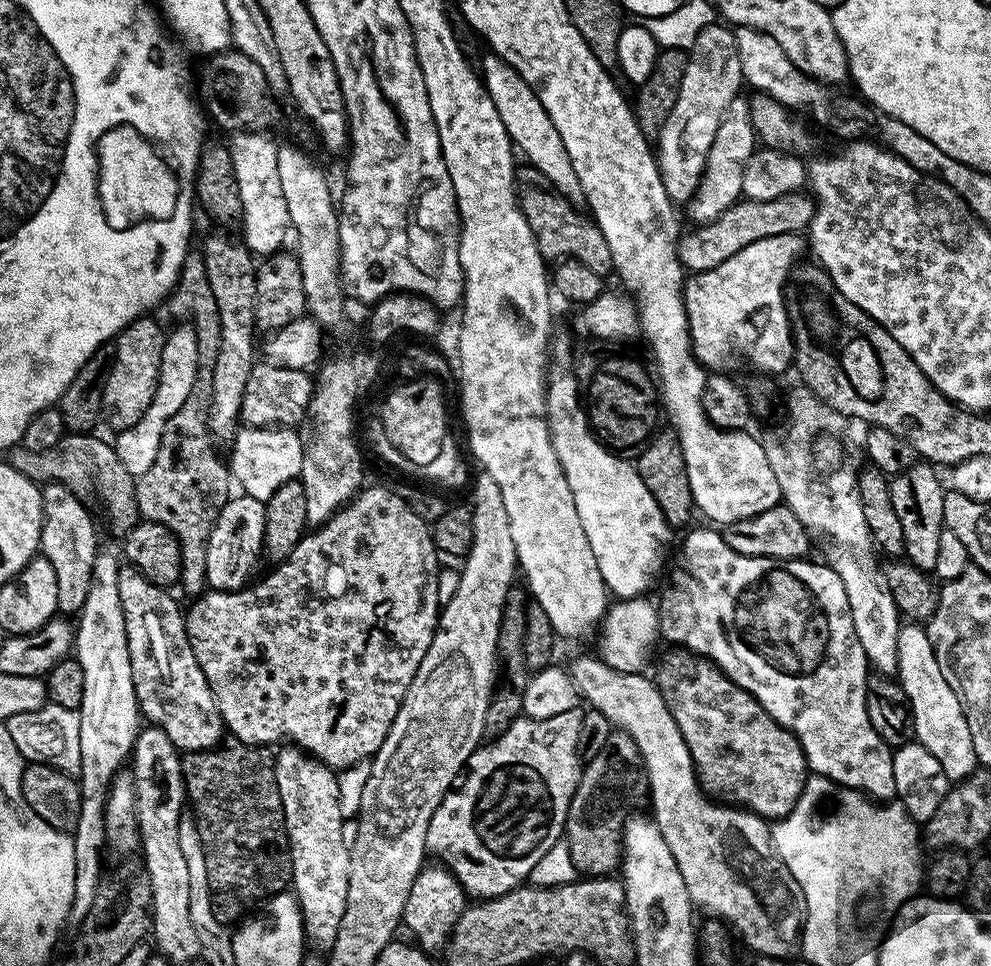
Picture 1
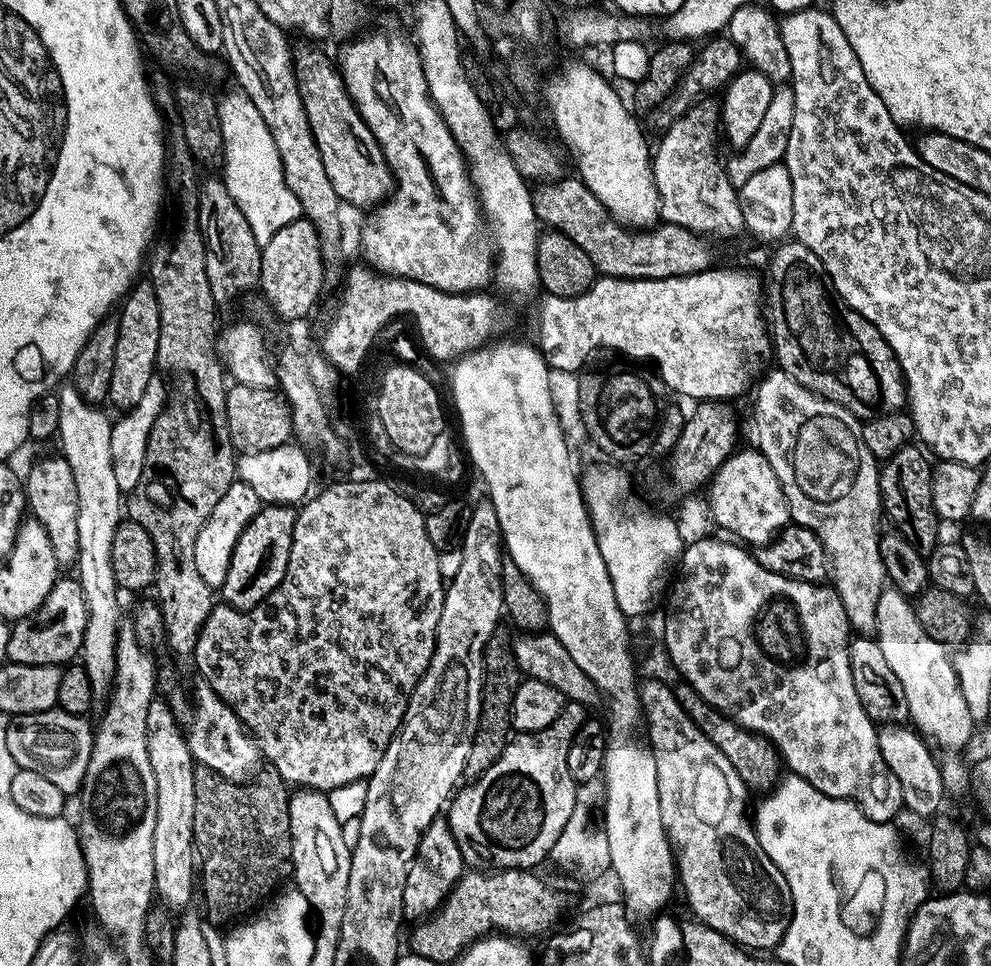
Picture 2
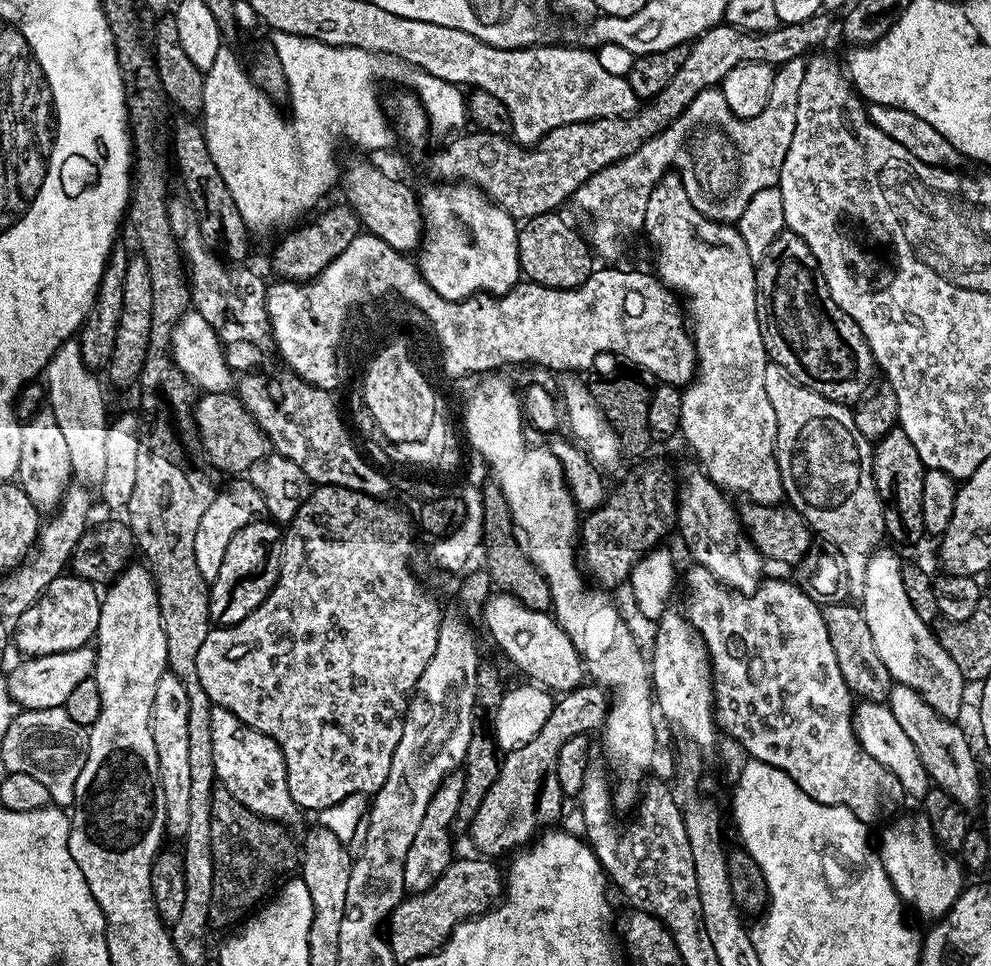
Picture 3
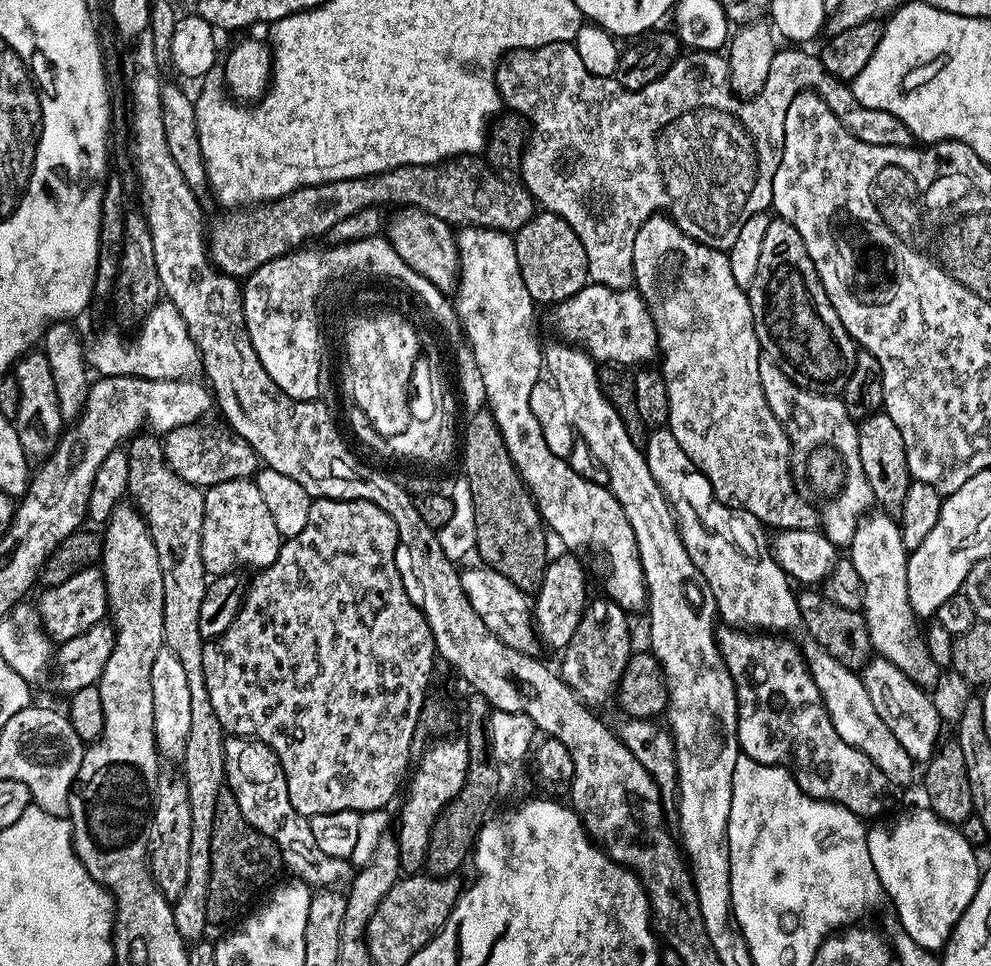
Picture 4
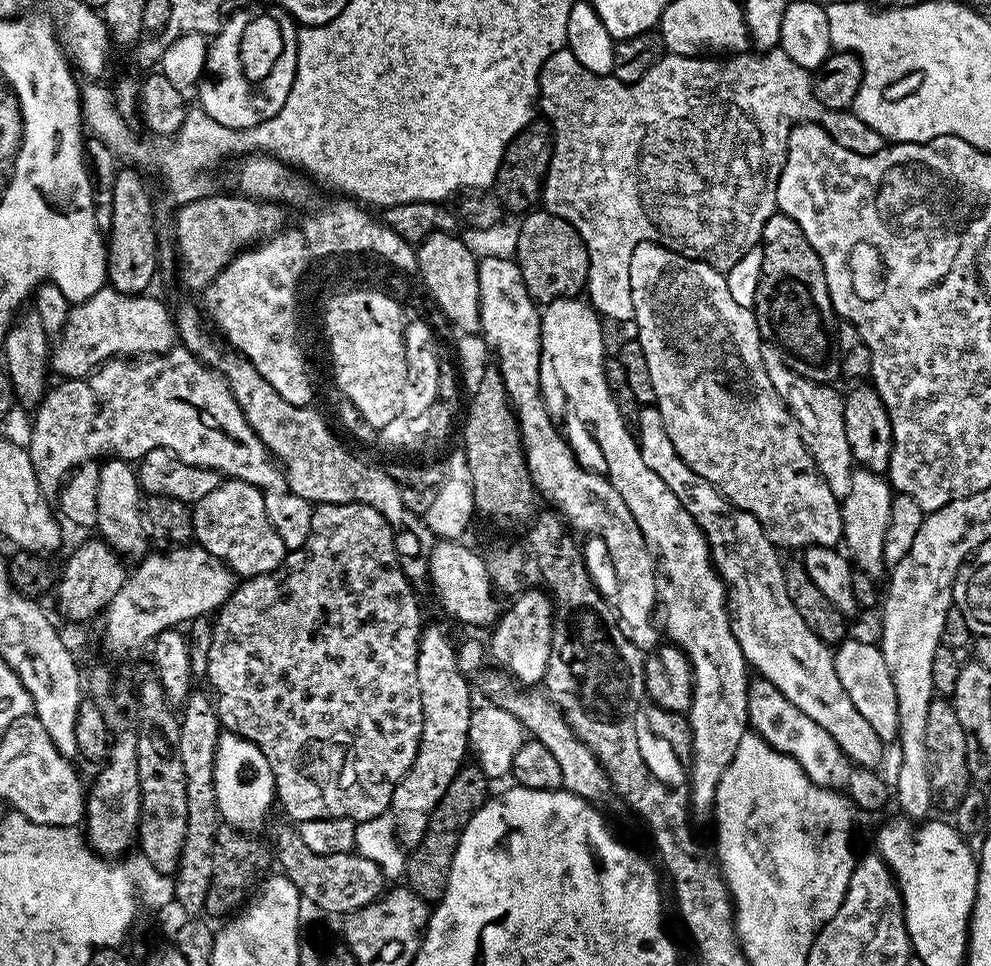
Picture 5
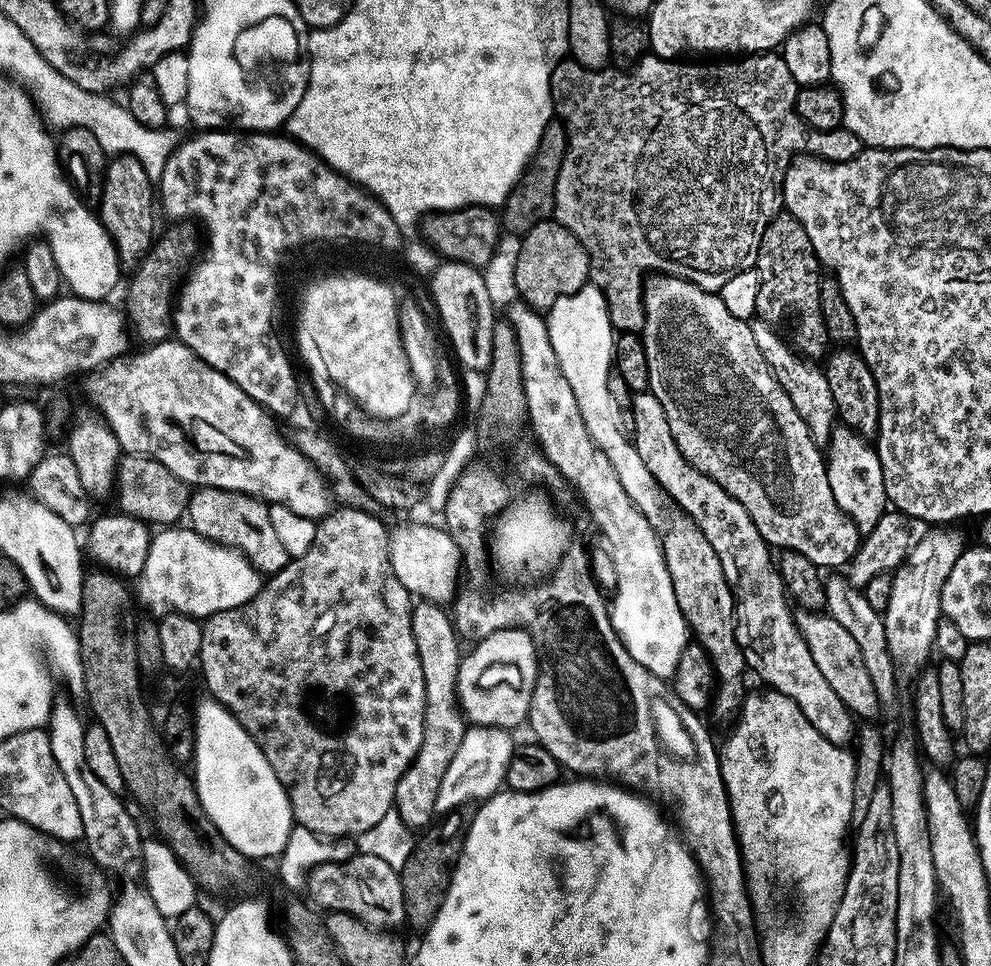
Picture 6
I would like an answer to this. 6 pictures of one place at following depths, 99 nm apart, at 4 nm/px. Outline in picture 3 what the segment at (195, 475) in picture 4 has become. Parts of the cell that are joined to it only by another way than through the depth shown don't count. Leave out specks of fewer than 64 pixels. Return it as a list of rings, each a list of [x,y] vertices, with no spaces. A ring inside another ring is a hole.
[[[231,391],[203,393],[195,403],[194,419],[199,447],[202,452],[204,448],[205,454],[208,455],[207,463],[212,463],[220,472],[247,473],[263,456],[269,455],[268,436],[256,423],[244,401]]]

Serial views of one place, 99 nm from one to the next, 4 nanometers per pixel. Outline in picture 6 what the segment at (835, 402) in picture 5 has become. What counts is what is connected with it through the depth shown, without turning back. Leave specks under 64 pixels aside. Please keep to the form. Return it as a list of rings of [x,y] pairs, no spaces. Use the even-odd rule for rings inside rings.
[[[753,319],[751,325],[754,342],[758,346],[758,350],[762,350],[762,358],[766,358],[766,362],[772,367],[772,373],[778,378],[782,390],[786,390],[790,402],[794,402],[800,417],[808,424],[812,437],[818,442],[827,441],[838,417],[834,398],[830,394],[830,386],[826,382],[823,371],[813,361],[794,351],[792,345],[779,332],[769,328],[768,323],[764,320]]]

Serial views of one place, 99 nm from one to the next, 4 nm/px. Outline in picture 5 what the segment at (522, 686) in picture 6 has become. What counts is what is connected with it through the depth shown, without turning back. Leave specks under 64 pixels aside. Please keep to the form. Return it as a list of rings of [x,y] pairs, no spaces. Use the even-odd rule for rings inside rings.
[[[527,590],[517,595],[511,601],[513,604],[501,611],[491,629],[490,660],[511,676],[513,681],[524,686],[536,686],[543,681],[552,649],[553,603],[547,591],[536,591],[540,590]]]

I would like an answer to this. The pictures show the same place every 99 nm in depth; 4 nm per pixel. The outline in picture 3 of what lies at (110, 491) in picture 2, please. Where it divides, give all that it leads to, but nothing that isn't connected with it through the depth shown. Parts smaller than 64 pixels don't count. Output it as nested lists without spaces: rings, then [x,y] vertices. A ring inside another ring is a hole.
[[[67,340],[50,358],[42,373],[46,385],[46,404],[51,408],[54,418],[58,418],[58,427],[66,438],[70,449],[70,462],[75,479],[81,485],[98,486],[106,475],[106,434],[108,424],[104,410],[104,392],[100,389],[100,380],[95,371],[82,362],[80,341]]]

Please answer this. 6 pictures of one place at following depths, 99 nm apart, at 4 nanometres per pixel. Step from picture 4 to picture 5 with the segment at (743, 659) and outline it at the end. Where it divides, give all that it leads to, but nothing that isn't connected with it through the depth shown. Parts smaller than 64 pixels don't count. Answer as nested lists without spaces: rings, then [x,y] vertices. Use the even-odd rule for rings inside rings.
[[[756,678],[748,685],[748,722],[751,731],[761,736],[774,750],[794,758],[798,766],[819,788],[843,790],[857,809],[876,812],[890,800],[890,788],[873,769],[862,768],[852,763],[847,754],[834,742],[834,738],[814,718],[806,718],[794,702],[790,702],[768,680]]]

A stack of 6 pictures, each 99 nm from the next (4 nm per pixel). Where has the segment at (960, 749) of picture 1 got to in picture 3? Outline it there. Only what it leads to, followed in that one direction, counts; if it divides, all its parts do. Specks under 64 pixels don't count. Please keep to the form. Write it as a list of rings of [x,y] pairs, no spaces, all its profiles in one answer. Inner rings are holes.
[[[877,548],[866,562],[864,583],[858,588],[858,607],[864,613],[866,626],[870,626],[870,638],[874,638],[878,658],[890,670],[893,681],[910,686],[935,712],[948,720],[956,720],[964,704],[966,681],[958,666],[954,666],[954,658],[940,645],[937,633],[918,618],[902,582],[904,564],[896,557],[897,549],[892,548]]]

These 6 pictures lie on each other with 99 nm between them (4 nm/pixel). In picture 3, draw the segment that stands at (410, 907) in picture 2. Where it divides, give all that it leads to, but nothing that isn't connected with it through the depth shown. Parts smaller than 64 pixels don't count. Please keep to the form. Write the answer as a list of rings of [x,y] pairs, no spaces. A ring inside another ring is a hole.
[[[463,771],[451,772],[438,786],[430,806],[426,806],[426,814],[423,815],[422,822],[418,826],[418,834],[414,834],[414,842],[410,842],[410,850],[406,850],[404,869],[402,870],[405,893],[415,894],[430,890],[430,886],[434,886],[434,882],[438,882],[441,874],[452,865],[454,859],[452,836],[454,837],[456,815],[458,806],[462,802],[463,793]]]

